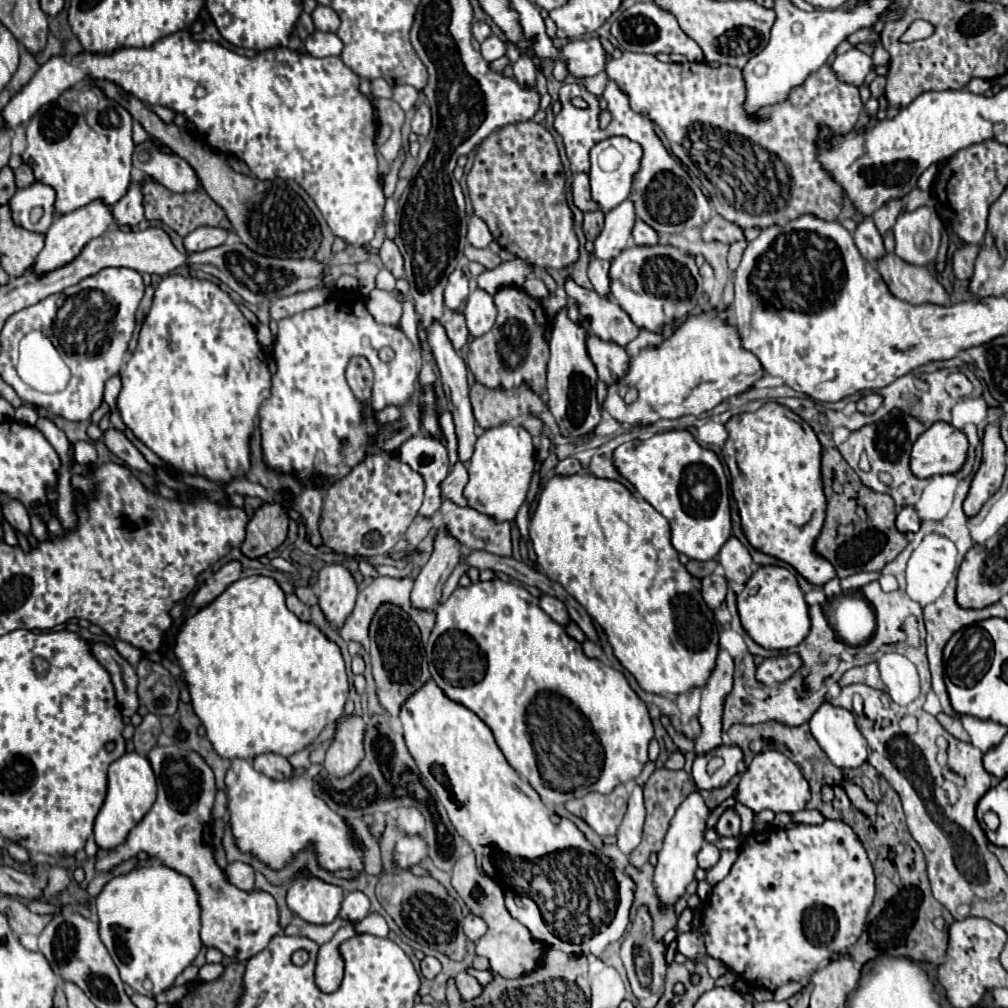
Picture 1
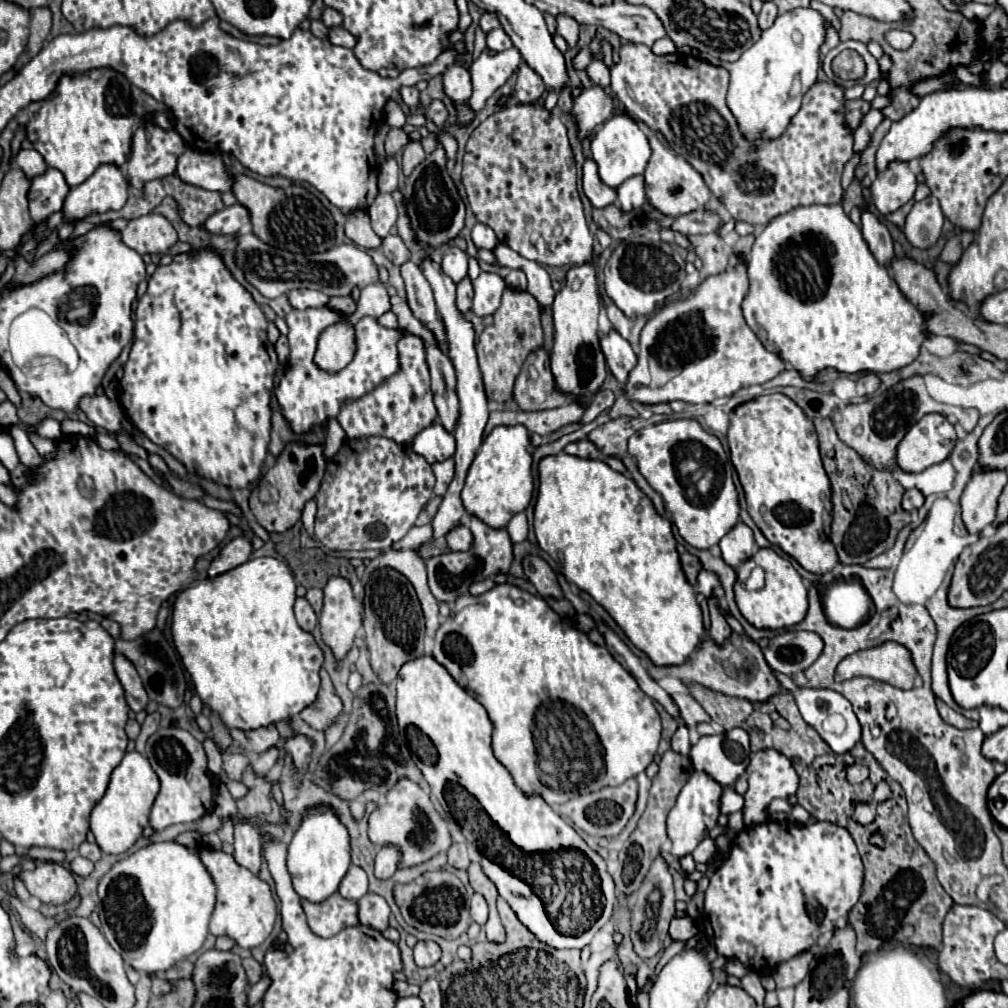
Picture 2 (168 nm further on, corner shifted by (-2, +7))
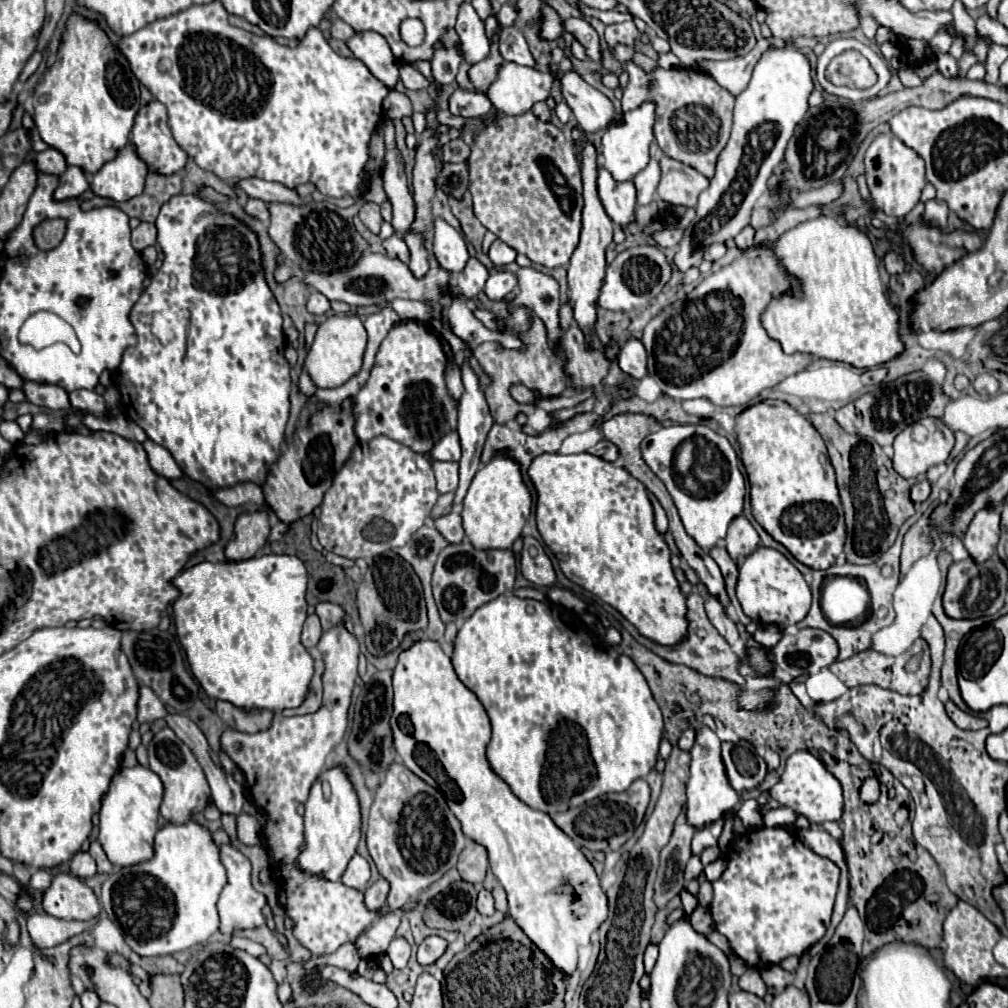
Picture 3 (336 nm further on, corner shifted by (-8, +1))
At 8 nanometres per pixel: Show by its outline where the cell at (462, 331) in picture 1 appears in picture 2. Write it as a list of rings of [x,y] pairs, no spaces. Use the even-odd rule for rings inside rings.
[[[466,276],[462,282],[458,282],[456,284],[458,286],[458,310],[462,312],[462,314],[466,314],[468,310],[470,310],[470,306],[472,306],[472,282],[470,282],[470,278]]]

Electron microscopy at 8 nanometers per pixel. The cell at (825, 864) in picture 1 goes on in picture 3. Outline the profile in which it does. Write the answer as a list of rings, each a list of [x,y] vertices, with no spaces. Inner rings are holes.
[[[758,828],[742,834],[728,858],[728,868],[722,878],[716,880],[714,898],[710,904],[710,914],[716,924],[716,930],[724,934],[730,942],[732,952],[744,960],[748,968],[762,970],[768,964],[780,964],[788,956],[804,954],[814,942],[818,942],[826,926],[830,924],[834,898],[838,892],[840,868],[806,848],[794,834],[786,828]]]

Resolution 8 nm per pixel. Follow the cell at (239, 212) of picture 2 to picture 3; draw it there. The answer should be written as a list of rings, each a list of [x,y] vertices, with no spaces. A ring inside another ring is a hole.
[[[250,198],[250,200],[244,204],[244,212],[246,212],[248,216],[258,218],[258,220],[262,220],[264,224],[268,224],[268,208],[266,208],[266,202]]]

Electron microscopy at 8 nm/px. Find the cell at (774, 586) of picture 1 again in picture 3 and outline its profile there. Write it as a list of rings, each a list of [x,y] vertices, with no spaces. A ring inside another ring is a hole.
[[[764,546],[752,552],[752,556],[748,556],[740,566],[736,596],[748,618],[758,624],[774,624],[780,630],[804,620],[812,602],[810,586],[806,584],[800,570],[778,550]]]

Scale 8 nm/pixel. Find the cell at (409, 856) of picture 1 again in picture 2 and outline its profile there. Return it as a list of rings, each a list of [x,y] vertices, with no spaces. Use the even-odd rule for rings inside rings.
[[[384,846],[378,850],[376,856],[376,868],[374,868],[374,876],[378,880],[386,880],[396,872],[396,864],[400,860],[400,850],[394,846]]]

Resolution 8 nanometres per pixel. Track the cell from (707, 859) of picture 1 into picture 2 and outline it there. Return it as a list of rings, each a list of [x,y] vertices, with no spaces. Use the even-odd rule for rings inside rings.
[[[704,838],[704,840],[696,846],[696,850],[692,852],[694,860],[696,860],[696,862],[704,862],[704,864],[708,864],[708,862],[714,858],[714,854],[716,854],[716,844],[714,844],[712,838]]]

